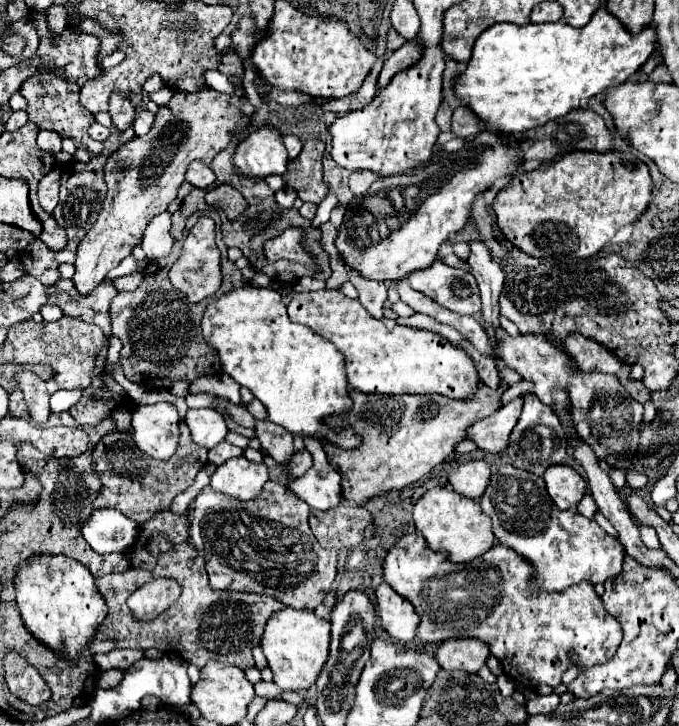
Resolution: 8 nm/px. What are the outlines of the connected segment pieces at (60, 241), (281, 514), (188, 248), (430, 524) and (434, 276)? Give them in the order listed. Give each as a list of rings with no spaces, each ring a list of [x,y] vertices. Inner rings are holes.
[[[44,209],[38,211],[38,219],[40,219],[40,223],[42,223],[42,235],[40,235],[40,239],[44,241],[44,245],[46,245],[50,251],[62,251],[62,249],[68,245],[66,229],[60,227],[50,213],[46,213],[46,217],[44,217],[42,213],[46,213],[46,211],[44,211]]]
[[[268,481],[262,495],[252,501],[240,501],[230,495],[218,493],[212,487],[204,487],[198,493],[198,499],[192,503],[190,515],[190,539],[196,551],[206,559],[210,587],[214,589],[234,589],[234,591],[252,591],[252,593],[266,593],[266,591],[282,591],[284,595],[280,601],[286,607],[294,609],[316,609],[330,585],[336,577],[336,553],[322,549],[310,527],[308,527],[310,507],[298,499],[288,487]]]
[[[200,217],[198,223],[190,229],[184,245],[182,245],[182,253],[176,259],[176,263],[172,265],[170,273],[170,281],[172,285],[182,291],[192,303],[200,303],[204,301],[208,295],[214,295],[222,283],[222,273],[220,273],[220,249],[214,243],[214,221],[210,217]]]
[[[446,487],[428,489],[414,505],[414,525],[416,531],[424,535],[430,549],[446,551],[454,563],[468,563],[480,557],[494,545],[494,533],[490,527],[490,517],[480,509],[480,503],[458,495]]]
[[[436,259],[432,267],[426,271],[414,271],[408,279],[412,289],[428,295],[454,313],[478,315],[482,309],[478,283],[470,271],[448,267]]]

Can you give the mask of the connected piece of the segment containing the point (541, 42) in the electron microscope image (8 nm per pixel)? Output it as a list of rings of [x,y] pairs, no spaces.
[[[600,5],[598,13],[584,27],[570,27],[560,21],[542,25],[530,23],[526,27],[496,23],[478,37],[466,71],[458,75],[456,95],[460,99],[466,97],[470,109],[498,131],[522,133],[566,115],[570,109],[576,109],[582,99],[590,99],[608,87],[624,83],[654,55],[654,49],[656,35],[650,25],[644,27],[638,35],[632,35],[614,15],[608,13],[604,5]]]

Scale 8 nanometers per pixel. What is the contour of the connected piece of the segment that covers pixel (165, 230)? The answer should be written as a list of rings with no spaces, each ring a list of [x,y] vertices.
[[[164,211],[164,213],[156,215],[148,223],[148,227],[144,231],[142,249],[144,249],[146,257],[152,259],[152,261],[158,261],[160,257],[168,257],[170,255],[170,249],[174,245],[174,239],[170,235],[170,227],[172,227],[170,217],[172,217],[170,211]]]

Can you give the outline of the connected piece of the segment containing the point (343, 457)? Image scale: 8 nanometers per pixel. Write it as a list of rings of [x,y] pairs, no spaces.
[[[510,367],[500,369],[500,379],[502,385],[498,389],[480,383],[478,393],[466,401],[446,399],[442,395],[366,395],[350,389],[354,407],[344,415],[328,417],[324,423],[328,427],[356,427],[362,445],[358,449],[340,449],[322,441],[326,455],[336,459],[342,473],[344,499],[364,501],[392,489],[404,489],[430,473],[454,453],[458,441],[466,439],[466,427],[498,409],[502,391],[522,381],[522,377],[516,371],[510,371]]]

